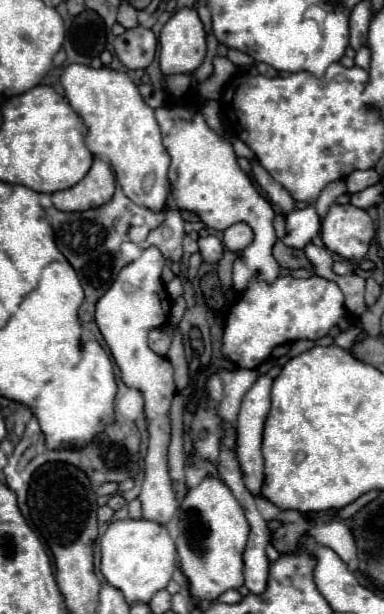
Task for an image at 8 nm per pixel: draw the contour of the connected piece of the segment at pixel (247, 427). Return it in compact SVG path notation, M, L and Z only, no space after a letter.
M261 375L255 385L245 393L239 419L237 419L237 459L239 467L243 473L245 487L253 495L261 495L261 485L263 485L263 457L261 457L261 435L263 435L263 423L269 413L269 389L271 389L273 379L267 375Z

